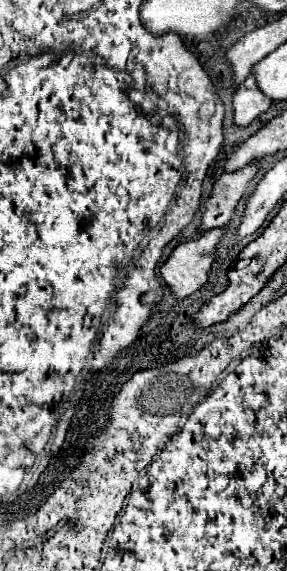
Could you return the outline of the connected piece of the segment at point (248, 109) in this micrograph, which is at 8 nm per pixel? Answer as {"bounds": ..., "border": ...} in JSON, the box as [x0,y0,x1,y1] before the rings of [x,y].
{"bounds":[232,76,270,126],"border":[[[248,76],[232,94],[232,108],[234,108],[234,124],[236,126],[248,126],[254,118],[258,118],[262,112],[270,108],[270,100],[256,88],[256,80]]]}

